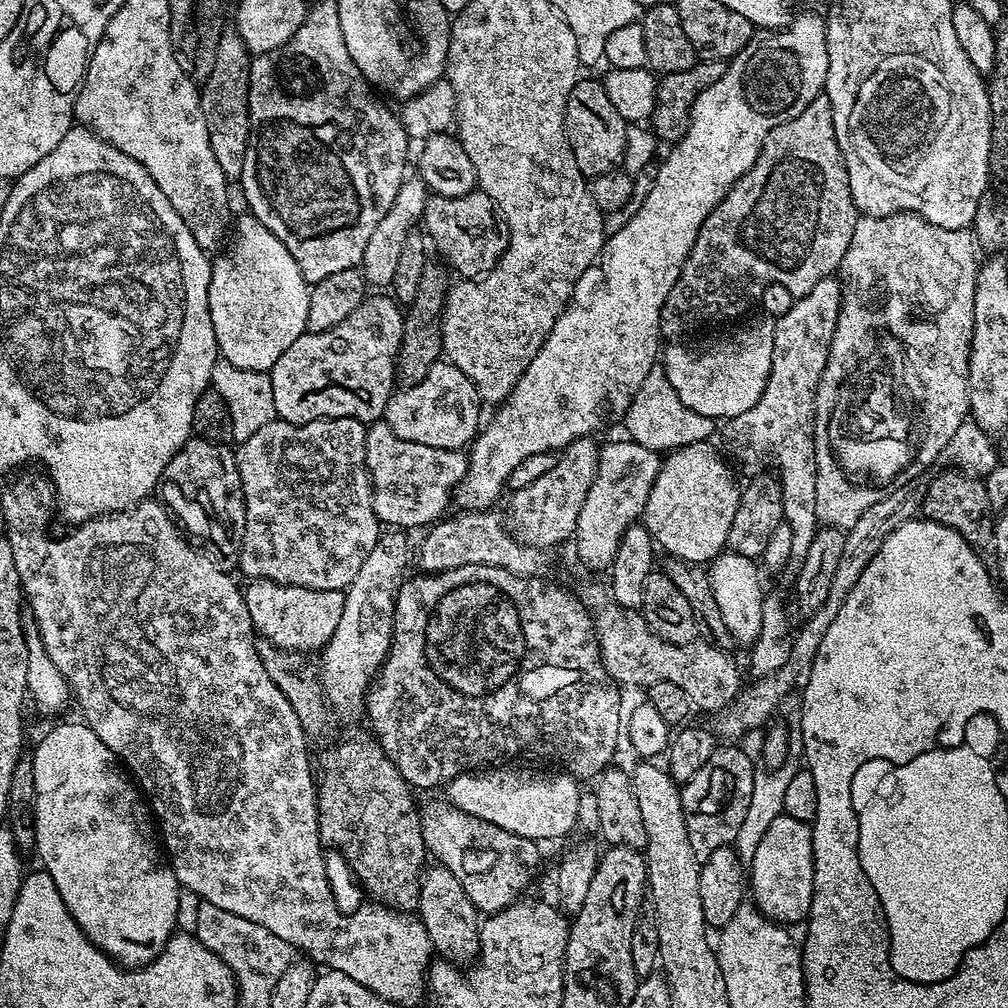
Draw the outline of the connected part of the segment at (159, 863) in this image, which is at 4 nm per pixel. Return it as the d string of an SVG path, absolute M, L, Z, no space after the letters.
M79 723L54 725L37 742L36 752L31 753L34 766L34 786L36 787L36 803L34 805L36 848L38 853L40 852L41 862L44 863L41 864L43 871L48 872L50 878L54 878L54 886L58 886L58 894L62 898L66 910L70 910L74 922L78 922L78 926L84 931L89 942L101 948L111 960L129 970L143 968L144 965L151 964L155 956L163 952L166 942L177 931L178 894L182 885L177 880L171 863L162 855L162 844L154 831L154 816L141 789L134 783L133 777L129 775L124 765L116 759L116 755L108 749L106 742L102 742L102 738L98 738L98 734L94 734L94 730L90 730L87 723Z

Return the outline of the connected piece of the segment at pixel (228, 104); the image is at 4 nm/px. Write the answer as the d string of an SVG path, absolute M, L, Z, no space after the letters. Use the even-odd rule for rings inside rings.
M228 30L221 35L218 42L218 58L214 58L214 70L210 70L210 78L202 82L200 88L200 105L202 114L206 114L206 130L210 130L210 146L214 150L214 158L222 168L222 174L229 182L239 181L242 174L242 162L246 158L248 145L248 69L250 53L235 30Z

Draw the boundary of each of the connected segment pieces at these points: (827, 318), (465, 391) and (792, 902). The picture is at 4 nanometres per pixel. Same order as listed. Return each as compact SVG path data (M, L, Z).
M829 278L818 282L810 294L793 299L790 310L786 310L786 314L775 321L774 358L770 362L770 378L766 382L766 390L762 390L762 398L758 398L758 402L754 402L746 414L738 414L722 424L722 448L733 461L736 459L748 468L756 468L752 470L760 470L769 460L777 468L775 471L778 473L784 503L784 522L789 524L793 534L787 565L792 570L799 570L802 566L806 550L810 550L810 542L814 542L818 527L816 387L822 370L826 368L832 337L837 333L841 295L841 281Z
M438 362L430 366L430 371L422 382L403 390L393 391L382 417L383 423L406 438L406 442L422 442L422 446L435 448L455 448L464 450L476 439L481 427L480 408L482 401L476 393L474 382L458 370L458 366Z
M781 814L774 818L774 822L770 822L770 826L766 826L766 834L762 834L762 842L758 842L758 850L754 850L754 858L750 862L750 896L761 914L778 924L799 924L807 921L810 902L814 898L814 846L811 824L798 822L798 818Z

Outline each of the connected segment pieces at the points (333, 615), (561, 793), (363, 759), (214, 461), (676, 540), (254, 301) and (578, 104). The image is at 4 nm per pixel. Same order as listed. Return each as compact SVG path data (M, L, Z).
M253 579L248 588L245 587L244 601L250 613L253 631L261 638L271 642L280 649L290 649L305 654L323 649L337 629L338 619L345 608L345 596L342 590L310 590L309 587L290 587L288 584L274 583L272 580Z
M489 766L483 770L464 772L448 781L446 800L458 810L494 823L511 834L537 842L556 840L566 835L580 816L581 785L577 777L569 776L563 770L535 772L532 768L535 767Z
M367 731L357 736L344 736L324 748L318 760L316 809L322 840L344 851L348 864L373 901L397 912L415 913L420 907L420 878L425 871L426 851L420 825L421 809L412 801L410 786L402 778L398 766L384 752L380 741Z
M188 439L161 474L158 496L163 507L178 521L188 543L211 558L214 566L232 570L239 565L246 506L236 453L228 444Z
M703 440L690 446L673 448L667 453L661 459L654 486L650 486L650 498L646 498L642 517L646 531L663 551L664 548L668 551L669 557L685 560L687 564L697 566L707 565L725 551L730 534L730 522L734 522L734 510L738 510L742 491L741 485L736 485L735 474L728 469L729 461L722 455L721 449L717 445L716 449L714 445L715 443Z
M251 214L235 217L234 231L226 247L212 260L208 287L210 322L214 326L217 353L242 370L268 372L274 362L278 362L278 358L282 358L282 354L286 354L286 350L290 350L290 346L294 346L294 342L308 331L309 291L310 285L302 270L298 270L294 254L290 254L290 250L286 250L286 246L282 246L282 242L278 242L278 238L258 222L258 218Z
M577 79L574 90L570 90L570 98L566 98L564 129L572 143L574 162L578 162L578 170L585 178L591 178L617 171L621 167L630 124L610 103L610 97L606 95L604 85L599 79L584 79Z

